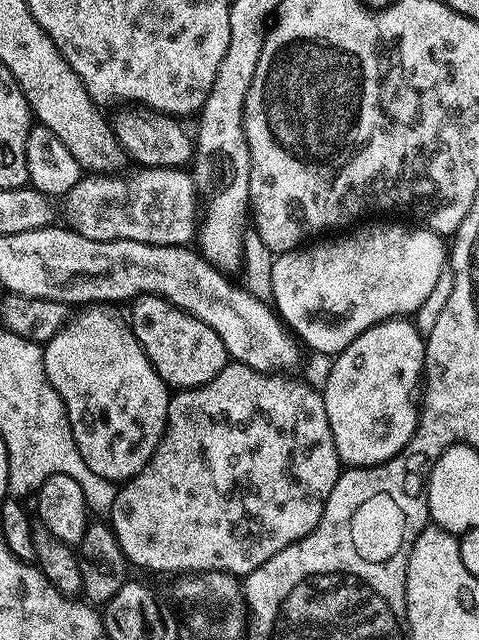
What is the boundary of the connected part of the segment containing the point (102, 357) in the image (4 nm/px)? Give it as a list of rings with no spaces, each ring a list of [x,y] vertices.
[[[92,303],[80,308],[76,312],[79,314],[76,317],[74,314],[57,331],[57,335],[46,342],[43,358],[49,383],[53,383],[57,395],[61,395],[65,403],[81,459],[85,459],[85,463],[89,463],[89,467],[97,475],[122,483],[136,477],[159,446],[167,426],[167,408],[171,397],[169,387],[163,382],[161,375],[157,375],[137,335],[131,330],[130,320],[124,314],[122,317],[115,309],[118,308],[111,303]]]

